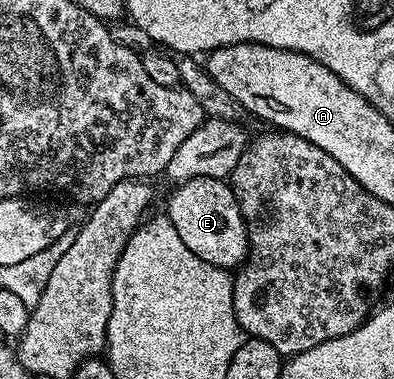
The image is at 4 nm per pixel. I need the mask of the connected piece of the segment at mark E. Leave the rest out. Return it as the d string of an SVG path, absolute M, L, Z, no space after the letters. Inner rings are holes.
M192 177L188 181L179 182L173 189L176 190L168 197L166 215L174 231L178 231L182 243L186 243L186 247L190 247L190 251L194 251L198 259L206 259L206 263L214 263L229 271L243 265L248 257L248 228L231 184L219 177Z

